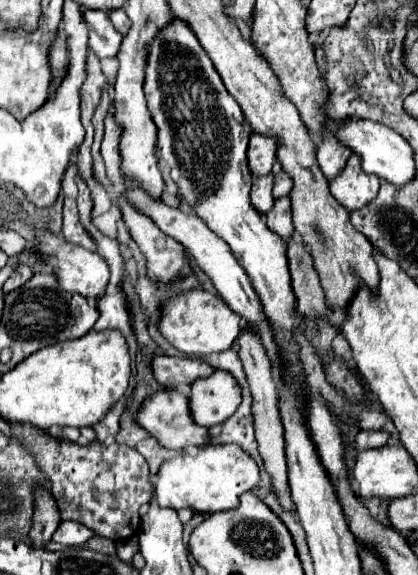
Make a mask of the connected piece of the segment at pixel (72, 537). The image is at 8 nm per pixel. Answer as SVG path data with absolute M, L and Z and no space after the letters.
M68 520L68 522L60 522L52 540L58 544L84 544L92 536L94 536L94 532L88 530L86 526L82 526L80 522Z

